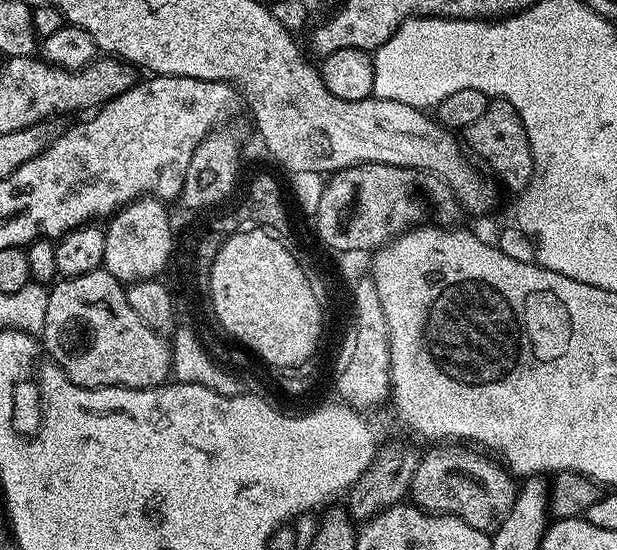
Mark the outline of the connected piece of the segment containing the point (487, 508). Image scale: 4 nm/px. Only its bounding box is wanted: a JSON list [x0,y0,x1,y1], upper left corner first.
[411,442,518,534]

